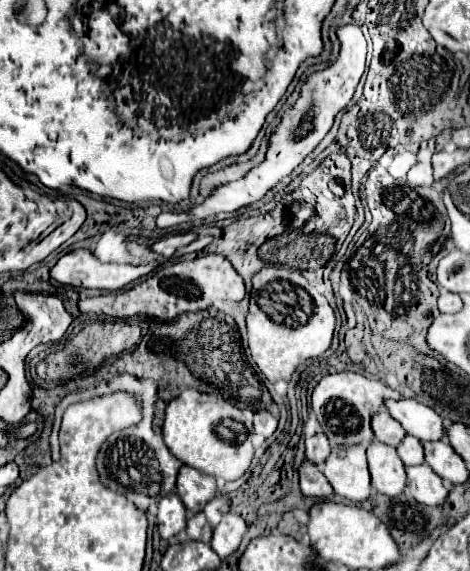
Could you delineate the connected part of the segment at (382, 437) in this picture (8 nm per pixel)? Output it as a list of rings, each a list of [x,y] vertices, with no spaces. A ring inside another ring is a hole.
[[[387,409],[379,411],[377,415],[373,415],[373,421],[371,421],[371,427],[373,427],[373,433],[375,433],[375,439],[385,443],[385,445],[391,445],[391,447],[397,447],[397,443],[401,443],[401,439],[407,435],[405,429],[401,427],[401,423],[397,423]]]

